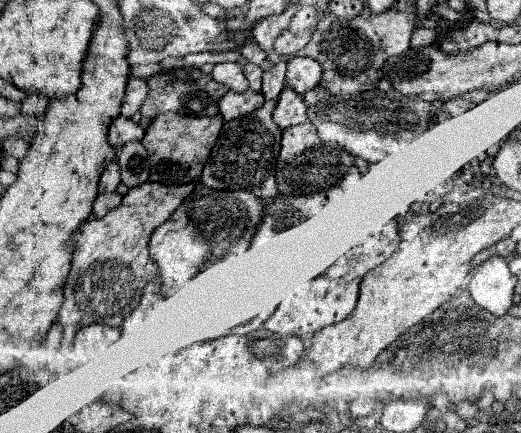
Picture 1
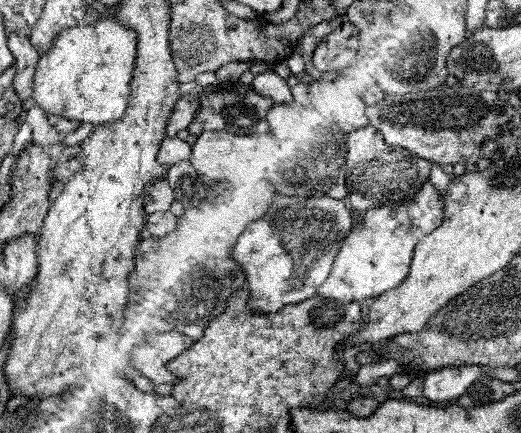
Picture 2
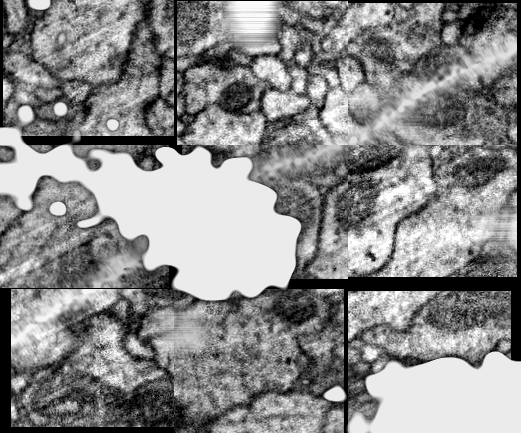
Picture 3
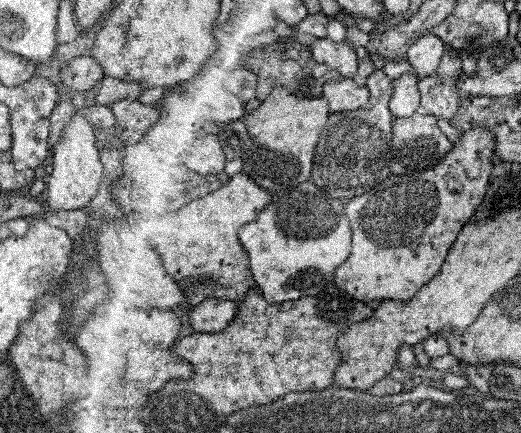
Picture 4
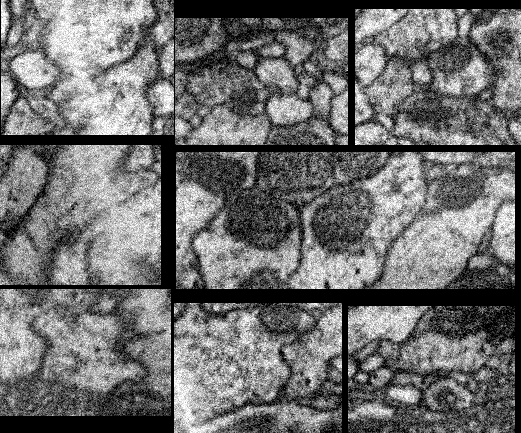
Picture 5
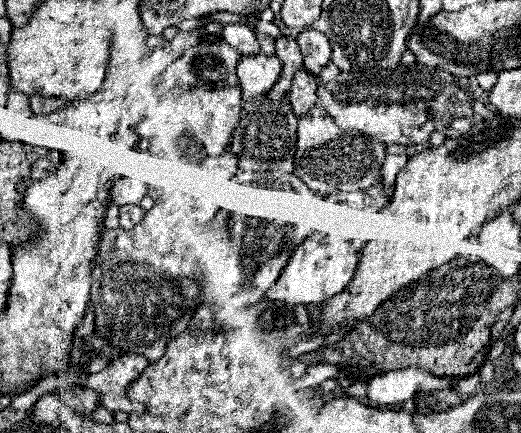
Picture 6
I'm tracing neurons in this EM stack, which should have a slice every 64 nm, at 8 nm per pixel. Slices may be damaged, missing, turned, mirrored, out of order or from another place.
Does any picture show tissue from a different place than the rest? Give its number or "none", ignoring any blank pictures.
none

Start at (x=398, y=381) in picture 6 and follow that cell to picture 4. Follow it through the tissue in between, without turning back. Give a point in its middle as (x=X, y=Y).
(x=455, y=383)

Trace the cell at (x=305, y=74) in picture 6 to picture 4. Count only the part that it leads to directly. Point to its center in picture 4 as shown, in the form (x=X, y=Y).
(x=405, y=102)

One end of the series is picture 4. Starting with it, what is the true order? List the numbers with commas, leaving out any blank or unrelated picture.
4, 5, 3, 1, 2, 6

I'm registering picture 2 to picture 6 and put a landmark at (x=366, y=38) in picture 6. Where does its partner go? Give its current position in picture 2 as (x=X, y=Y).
(x=409, y=61)

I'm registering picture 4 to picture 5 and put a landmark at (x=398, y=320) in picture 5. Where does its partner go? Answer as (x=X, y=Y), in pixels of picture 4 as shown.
(x=457, y=308)

